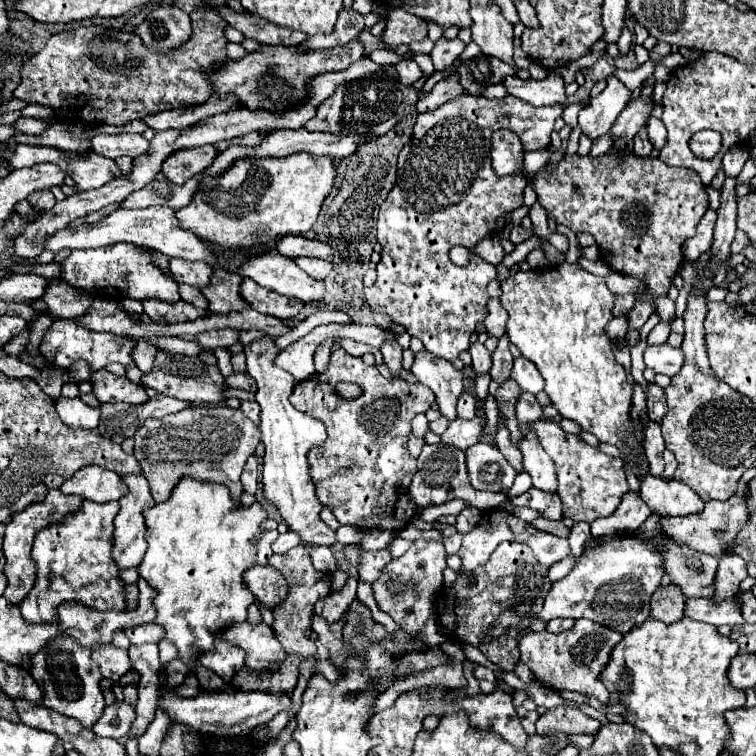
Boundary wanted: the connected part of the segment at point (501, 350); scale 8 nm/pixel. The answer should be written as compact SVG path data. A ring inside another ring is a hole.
M505 333L499 340L492 355L492 368L490 375L499 385L502 385L509 377L513 366L513 356L509 350L510 341Z

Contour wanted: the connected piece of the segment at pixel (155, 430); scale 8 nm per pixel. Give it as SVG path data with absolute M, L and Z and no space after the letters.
M200 406L186 408L158 420L148 418L134 440L134 456L142 466L142 474L150 484L150 492L156 504L166 502L170 498L170 492L182 478L222 484L230 490L230 496L240 502L240 474L248 456L254 454L260 442L260 430L240 410L232 410L226 406Z

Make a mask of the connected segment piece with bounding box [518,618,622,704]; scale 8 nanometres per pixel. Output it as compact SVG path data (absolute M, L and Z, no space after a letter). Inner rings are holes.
M586 618L576 620L576 624L562 632L562 634L550 634L546 630L534 632L522 638L518 644L520 648L520 662L524 662L536 676L536 680L552 690L572 690L596 696L602 704L608 704L610 692L602 682L598 682L598 674L606 666L612 648L618 644L622 634L598 626L596 622L590 622Z

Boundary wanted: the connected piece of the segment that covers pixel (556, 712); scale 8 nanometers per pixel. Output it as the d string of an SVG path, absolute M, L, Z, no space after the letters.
M558 706L558 708L544 710L536 722L536 732L540 736L552 736L556 732L564 732L566 736L596 734L598 728L600 728L598 720L594 720L570 706Z

